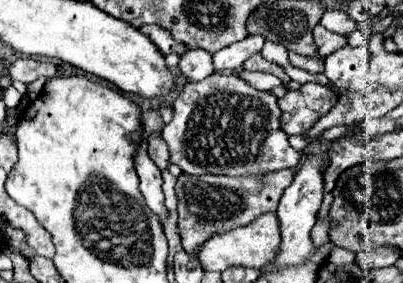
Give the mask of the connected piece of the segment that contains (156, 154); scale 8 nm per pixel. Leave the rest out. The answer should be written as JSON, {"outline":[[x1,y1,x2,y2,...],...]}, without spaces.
{"outline":[[154,132,154,134,148,136,148,154,150,154,150,158,156,162,156,166,160,170,168,168,168,158,170,156,168,156,168,148,166,148,160,132]]}

